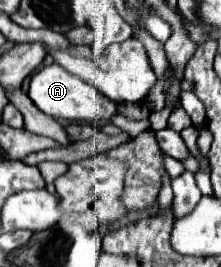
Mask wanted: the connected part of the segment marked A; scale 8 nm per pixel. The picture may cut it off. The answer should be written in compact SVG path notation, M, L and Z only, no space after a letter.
M53 63L49 67L43 67L31 77L29 85L29 97L41 109L43 113L55 117L55 119L67 119L67 121L101 121L101 119L111 119L113 125L121 127L127 131L131 137L137 137L141 131L145 131L147 121L129 121L125 117L119 117L115 111L115 103L105 99L93 85L81 81L61 65Z

